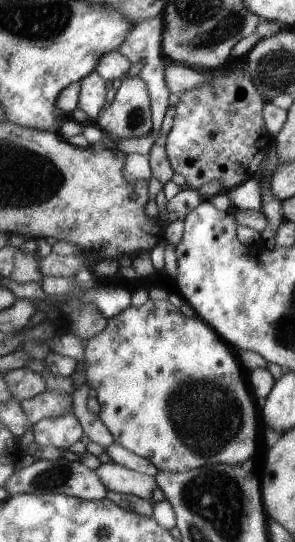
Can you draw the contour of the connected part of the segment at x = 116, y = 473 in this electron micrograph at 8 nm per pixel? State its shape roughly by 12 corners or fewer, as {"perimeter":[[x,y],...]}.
{"perimeter":[[102,463],[95,471],[108,490],[151,499],[155,476],[118,463]]}

